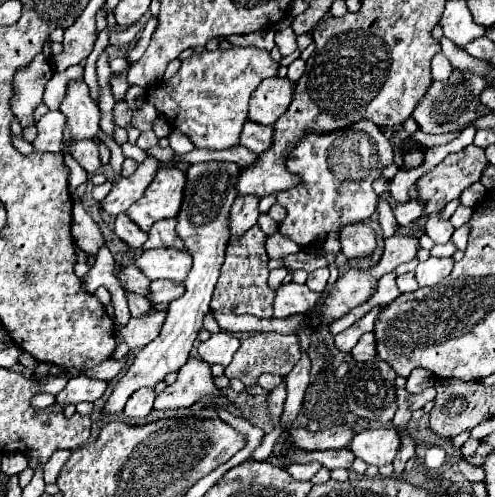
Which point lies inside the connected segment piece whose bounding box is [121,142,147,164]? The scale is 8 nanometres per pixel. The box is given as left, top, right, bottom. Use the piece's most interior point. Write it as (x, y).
(129, 150)

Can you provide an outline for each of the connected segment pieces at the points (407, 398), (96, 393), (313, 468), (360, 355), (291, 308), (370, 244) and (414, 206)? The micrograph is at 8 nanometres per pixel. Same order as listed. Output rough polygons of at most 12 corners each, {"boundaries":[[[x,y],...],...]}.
{"boundaries":[[[396,387],[398,409],[393,423],[407,429],[415,409],[435,399],[435,387],[419,395]],[[85,375],[69,379],[57,403],[97,401],[107,389],[105,381]],[[317,461],[291,465],[287,471],[297,481],[309,481],[323,465]],[[363,333],[351,349],[355,361],[375,359],[375,337]],[[283,283],[275,293],[275,317],[313,309],[319,293]],[[365,223],[339,231],[347,259],[375,251],[375,231]],[[424,202],[394,204],[397,223],[405,226],[423,215]]]}

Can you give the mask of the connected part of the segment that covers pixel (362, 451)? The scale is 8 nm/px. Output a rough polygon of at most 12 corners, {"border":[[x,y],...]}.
{"border":[[369,429],[349,449],[365,463],[381,467],[395,459],[399,433]]}

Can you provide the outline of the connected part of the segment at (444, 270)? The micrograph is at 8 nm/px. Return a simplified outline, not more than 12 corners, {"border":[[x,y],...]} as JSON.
{"border":[[429,257],[415,271],[421,287],[451,273],[453,257]]}

